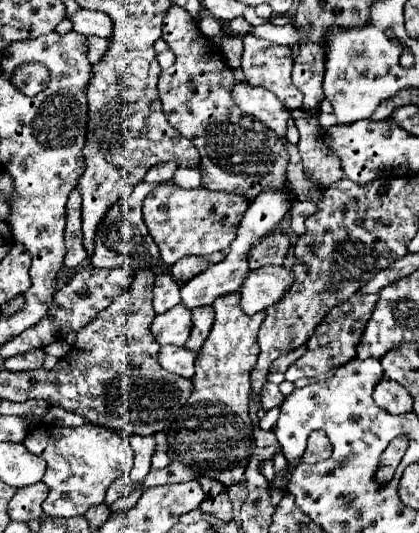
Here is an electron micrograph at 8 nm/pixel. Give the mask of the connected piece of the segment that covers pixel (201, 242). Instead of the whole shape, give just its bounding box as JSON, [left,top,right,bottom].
[144,184,248,264]

